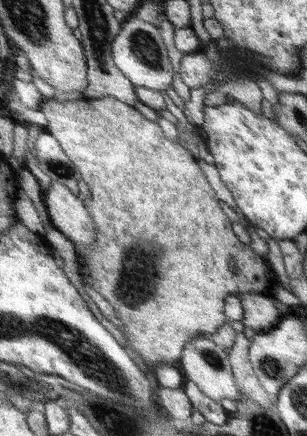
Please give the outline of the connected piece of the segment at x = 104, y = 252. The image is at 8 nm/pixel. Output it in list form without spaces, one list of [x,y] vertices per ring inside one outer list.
[[[103,97],[102,99],[78,99],[67,102],[56,102],[53,99],[45,99],[42,102],[41,110],[48,118],[47,132],[51,133],[60,142],[62,149],[69,155],[69,158],[80,168],[83,181],[88,185],[91,192],[90,198],[86,198],[87,205],[92,219],[97,225],[97,240],[91,245],[91,249],[85,253],[85,257],[78,257],[80,275],[82,281],[100,293],[111,305],[116,307],[118,317],[124,321],[126,337],[138,354],[142,365],[149,365],[155,369],[156,364],[178,363],[182,357],[185,346],[188,342],[198,336],[211,335],[216,333],[220,327],[227,323],[225,314],[225,303],[227,297],[232,294],[242,293],[269,293],[272,284],[268,280],[268,262],[266,258],[255,253],[246,243],[232,231],[232,221],[220,207],[220,199],[216,197],[214,189],[208,183],[208,179],[198,167],[195,155],[180,141],[172,140],[165,135],[161,123],[150,121],[137,111],[131,104],[121,102],[114,97]]]

